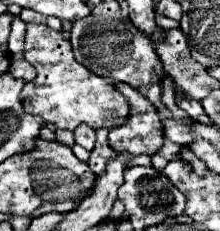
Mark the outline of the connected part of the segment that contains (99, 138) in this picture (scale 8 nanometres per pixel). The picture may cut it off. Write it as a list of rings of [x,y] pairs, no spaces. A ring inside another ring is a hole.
[[[96,130],[96,146],[90,152],[90,160],[88,160],[90,170],[94,174],[102,174],[106,160],[112,156],[116,156],[116,152],[108,146],[108,130]]]

